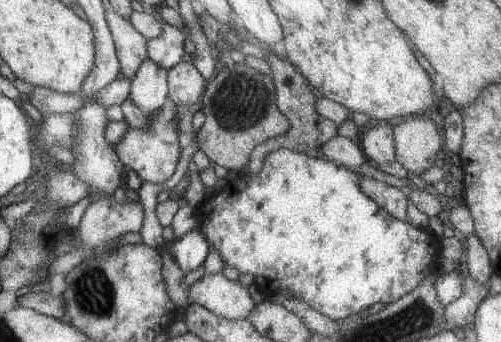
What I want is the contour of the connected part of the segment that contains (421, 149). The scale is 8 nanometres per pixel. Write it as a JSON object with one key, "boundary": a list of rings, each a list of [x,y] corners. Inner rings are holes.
{"boundary":[[[418,115],[410,117],[393,126],[393,135],[395,160],[408,173],[420,176],[425,170],[434,168],[442,138],[432,120],[418,118]]]}

